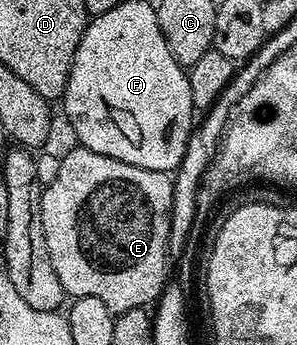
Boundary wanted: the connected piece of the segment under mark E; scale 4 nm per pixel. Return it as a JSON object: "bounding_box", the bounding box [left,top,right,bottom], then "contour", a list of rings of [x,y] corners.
{"bounding_box":[41,148,174,315],"contour":[[[74,148],[59,160],[59,171],[53,179],[53,184],[44,186],[43,199],[41,200],[41,224],[45,228],[45,244],[49,248],[49,260],[53,260],[53,269],[57,271],[57,280],[61,280],[61,288],[64,295],[72,299],[84,298],[85,296],[97,296],[97,300],[105,303],[105,308],[113,315],[121,312],[129,312],[129,308],[138,306],[150,307],[159,300],[163,287],[169,281],[167,266],[167,241],[170,234],[171,205],[174,202],[174,184],[172,175],[165,170],[150,170],[149,168],[137,168],[133,164],[125,164],[121,160],[113,160],[109,156],[101,156],[92,150]]]}

